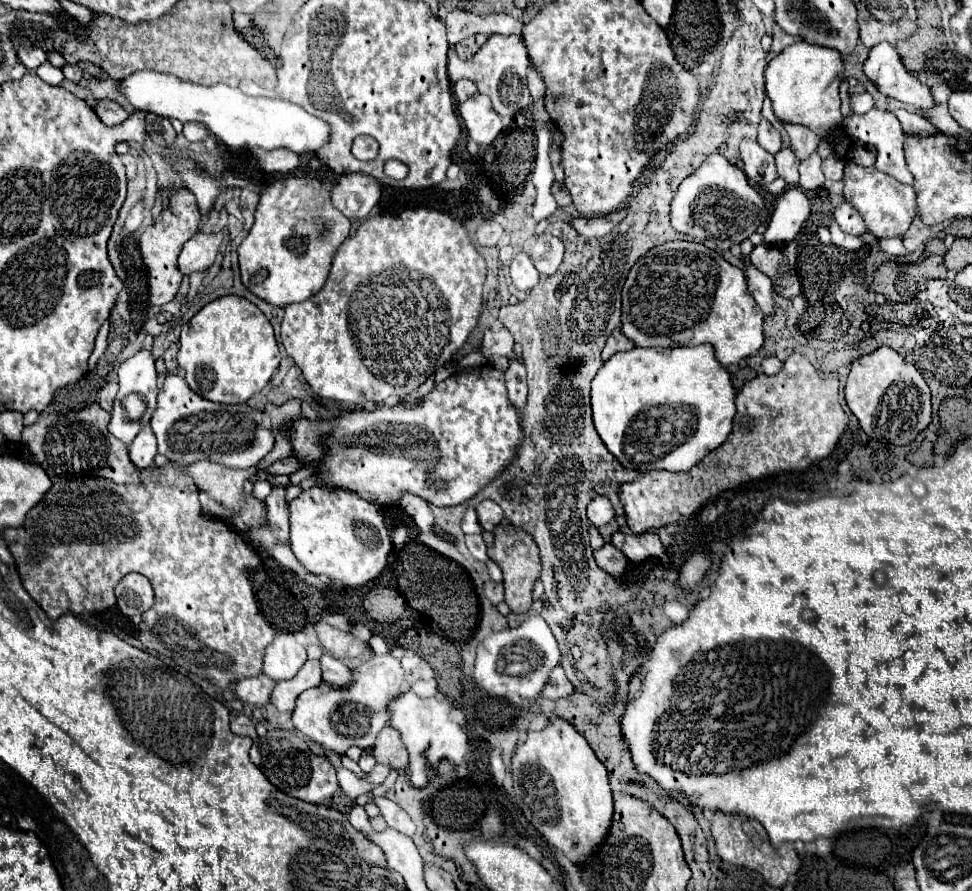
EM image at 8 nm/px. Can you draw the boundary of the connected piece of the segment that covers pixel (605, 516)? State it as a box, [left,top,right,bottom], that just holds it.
[587,496,615,528]

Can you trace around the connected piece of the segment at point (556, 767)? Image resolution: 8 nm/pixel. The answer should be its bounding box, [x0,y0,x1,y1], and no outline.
[511,718,613,864]

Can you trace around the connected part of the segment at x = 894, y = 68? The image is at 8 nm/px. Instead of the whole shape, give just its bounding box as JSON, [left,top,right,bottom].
[863,44,937,110]

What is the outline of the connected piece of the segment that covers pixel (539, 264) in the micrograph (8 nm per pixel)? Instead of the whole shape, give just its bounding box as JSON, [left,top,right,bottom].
[523,234,565,276]

